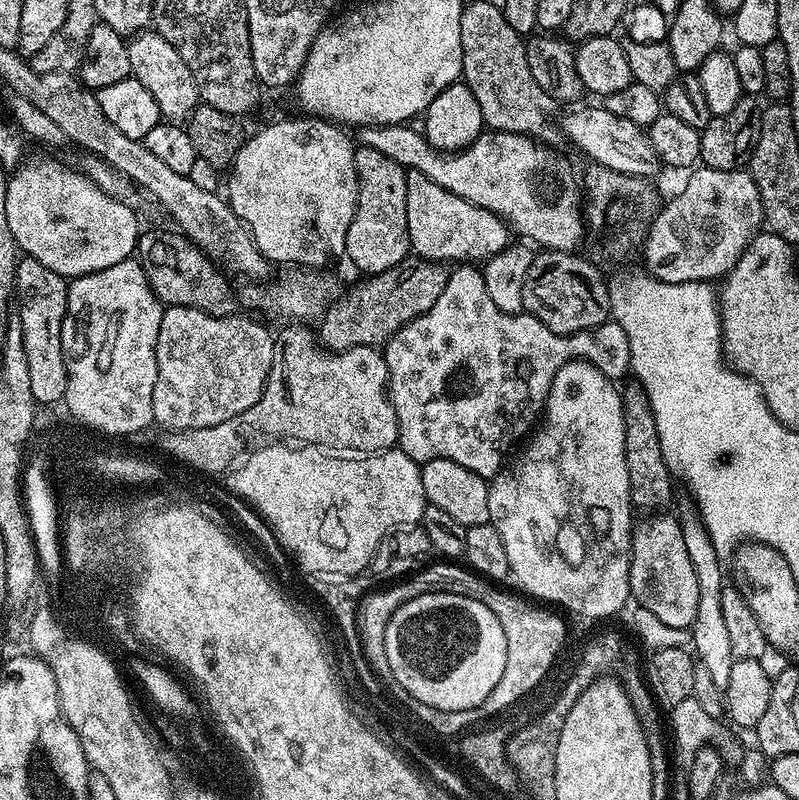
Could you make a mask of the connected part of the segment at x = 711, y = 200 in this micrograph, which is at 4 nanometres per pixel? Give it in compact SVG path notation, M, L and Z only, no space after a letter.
M700 166L689 171L687 176L688 181L681 186L680 193L669 204L667 201L652 219L648 234L642 241L643 267L649 276L662 282L716 282L728 275L748 241L761 231L764 224L762 198L748 170L735 168L727 172Z

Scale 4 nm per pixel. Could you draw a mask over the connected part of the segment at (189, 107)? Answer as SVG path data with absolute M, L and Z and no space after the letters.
M141 32L133 35L127 41L128 53L130 54L130 70L132 76L146 90L150 90L154 102L158 102L158 110L161 117L168 122L184 122L195 110L200 100L200 91L196 89L194 78L190 74L190 66L182 62L182 54L166 42L156 32Z

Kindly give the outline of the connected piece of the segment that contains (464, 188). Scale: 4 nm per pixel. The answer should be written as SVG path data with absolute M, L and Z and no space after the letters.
M407 123L373 124L359 129L359 143L366 148L379 150L386 158L394 158L408 172L426 174L430 182L442 186L442 190L450 190L450 194L458 194L466 202L479 208L490 210L499 216L513 233L521 232L525 241L539 246L549 252L575 253L580 244L580 228L582 232L581 197L572 189L572 180L568 177L568 168L548 148L540 145L539 139L531 136L519 136L516 132L494 132L485 130L470 146L461 152L439 152L428 144L423 131L416 132Z

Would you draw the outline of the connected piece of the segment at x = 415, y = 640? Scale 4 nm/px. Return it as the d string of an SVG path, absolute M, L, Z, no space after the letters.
M431 592L415 596L390 618L384 635L384 653L396 684L418 702L436 710L474 711L483 709L490 690L498 686L498 678L506 670L506 634L502 634L502 622L482 602L458 594Z

